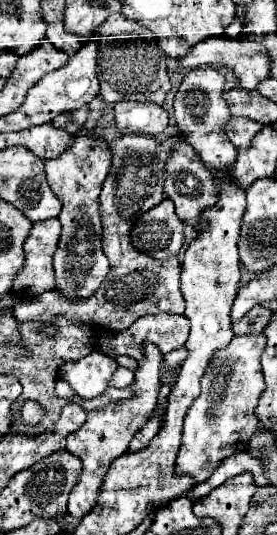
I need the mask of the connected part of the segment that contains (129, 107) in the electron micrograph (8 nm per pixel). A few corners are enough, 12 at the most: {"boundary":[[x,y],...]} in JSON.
{"boundary":[[119,102],[121,134],[161,134],[169,112],[153,102]]}

